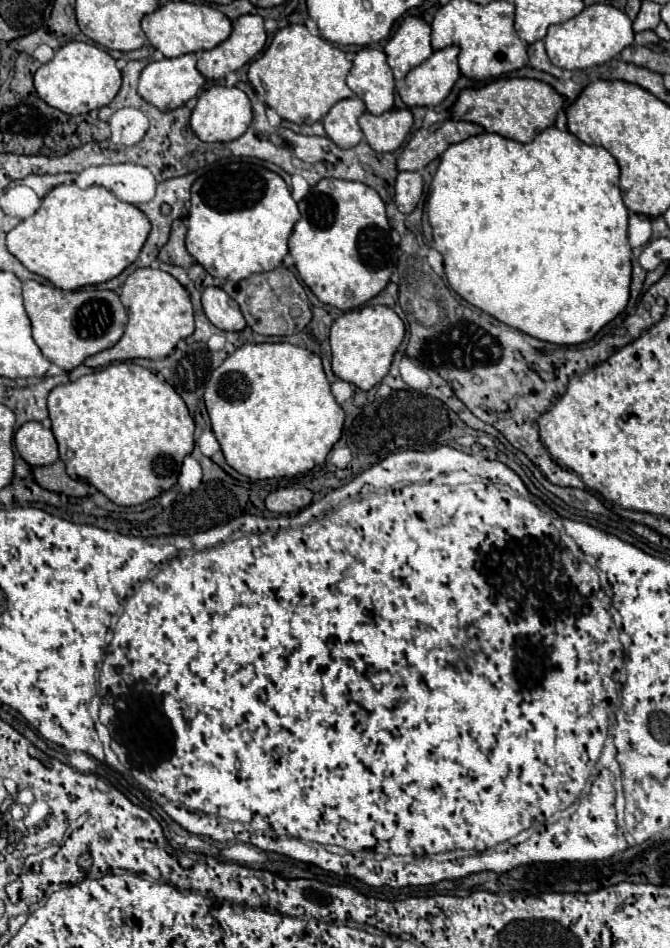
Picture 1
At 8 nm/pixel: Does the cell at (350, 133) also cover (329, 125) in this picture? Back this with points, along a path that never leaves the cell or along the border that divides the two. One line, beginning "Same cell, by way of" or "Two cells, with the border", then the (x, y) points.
Same cell, by way of (339, 133)

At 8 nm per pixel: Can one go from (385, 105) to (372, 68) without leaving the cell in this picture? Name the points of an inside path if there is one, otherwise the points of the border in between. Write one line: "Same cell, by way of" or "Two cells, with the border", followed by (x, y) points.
Same cell, by way of (389, 86)

